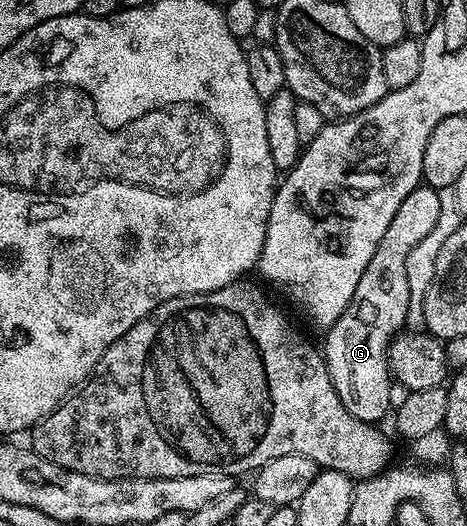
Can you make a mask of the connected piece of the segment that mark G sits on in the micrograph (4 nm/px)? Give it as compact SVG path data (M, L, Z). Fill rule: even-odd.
M421 186L415 188L406 198L402 198L402 206L398 206L398 214L386 226L386 234L382 242L378 242L378 250L374 250L374 258L366 262L366 270L362 270L362 279L354 290L354 298L350 298L350 306L342 310L342 314L327 329L328 337L322 343L324 361L328 363L328 373L334 382L334 390L338 390L338 398L342 398L342 406L354 414L354 418L369 422L380 422L384 415L389 415L394 380L388 371L388 348L397 336L401 335L404 323L410 317L410 286L406 279L406 254L422 237L430 232L437 221L440 209L439 193L435 188Z

